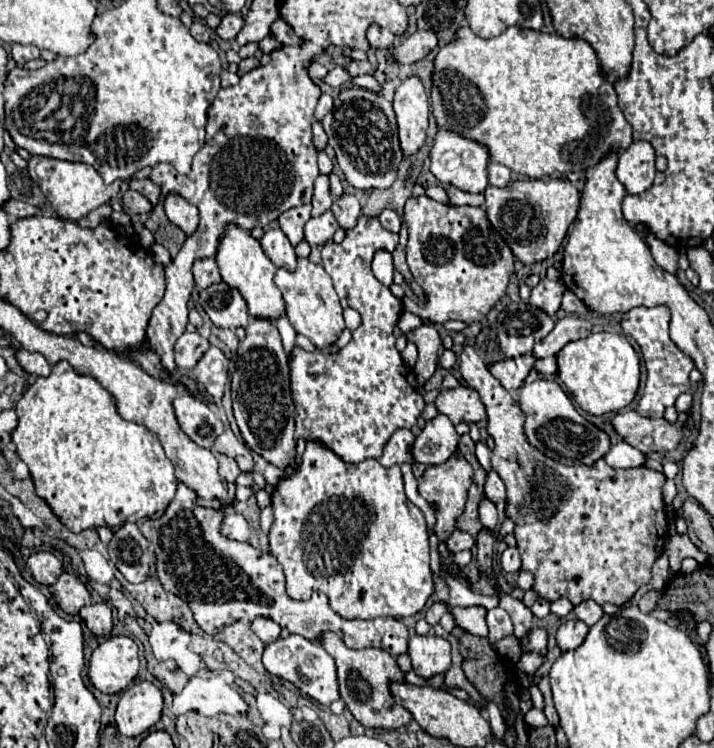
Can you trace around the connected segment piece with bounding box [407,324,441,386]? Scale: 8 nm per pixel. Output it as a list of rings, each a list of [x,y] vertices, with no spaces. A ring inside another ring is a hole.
[[[423,324],[421,328],[409,332],[407,338],[417,344],[419,360],[413,368],[413,372],[417,376],[419,386],[423,386],[433,376],[433,372],[437,368],[437,352],[439,352],[439,346],[441,346],[441,338],[439,338],[433,324]]]

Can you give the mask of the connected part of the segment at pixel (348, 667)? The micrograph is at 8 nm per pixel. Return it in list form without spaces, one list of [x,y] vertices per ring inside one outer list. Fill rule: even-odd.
[[[323,632],[319,636],[319,642],[337,664],[341,698],[345,700],[347,708],[351,710],[357,722],[361,722],[365,728],[383,728],[383,730],[397,730],[409,726],[409,722],[413,720],[411,712],[405,712],[405,708],[395,704],[391,696],[391,684],[405,682],[405,672],[397,666],[397,660],[389,652],[381,648],[363,648],[363,650],[347,648],[343,640],[333,632]]]

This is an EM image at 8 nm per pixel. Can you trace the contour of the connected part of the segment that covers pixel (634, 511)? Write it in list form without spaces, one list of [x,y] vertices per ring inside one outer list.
[[[469,344],[461,350],[459,372],[465,382],[479,392],[487,408],[487,432],[495,440],[491,466],[505,482],[507,516],[515,522],[515,538],[517,550],[523,560],[523,570],[535,574],[533,588],[539,592],[541,598],[549,602],[561,596],[567,596],[573,604],[579,604],[583,600],[595,600],[597,604],[629,602],[633,594],[651,580],[651,566],[665,546],[669,524],[661,496],[665,476],[647,466],[617,470],[607,466],[603,458],[591,466],[565,466],[561,462],[553,462],[527,442],[523,434],[525,416],[521,408],[513,402],[511,394],[499,384],[499,380],[491,376],[485,362]]]

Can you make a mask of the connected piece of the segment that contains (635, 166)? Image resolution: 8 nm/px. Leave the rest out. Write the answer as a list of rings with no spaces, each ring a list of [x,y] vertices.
[[[633,142],[619,154],[617,178],[625,186],[627,194],[645,192],[655,178],[655,150],[649,142]]]

